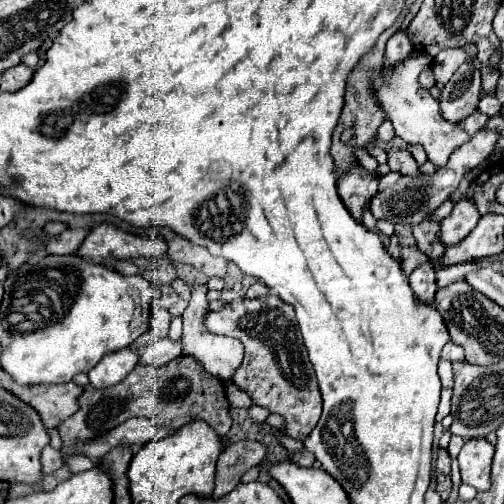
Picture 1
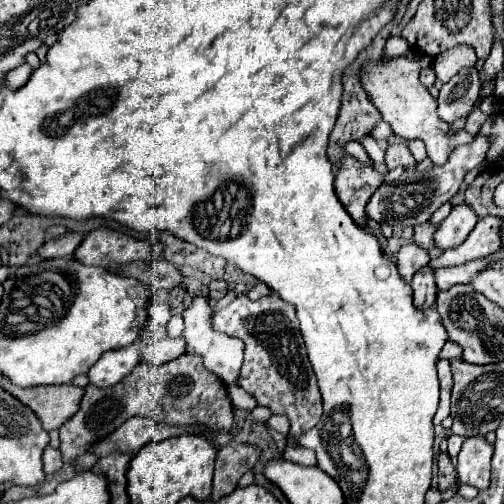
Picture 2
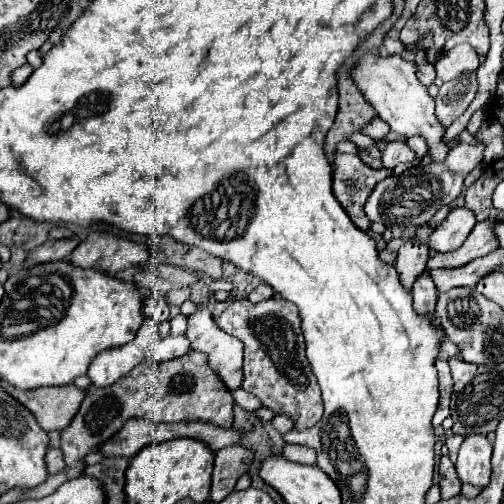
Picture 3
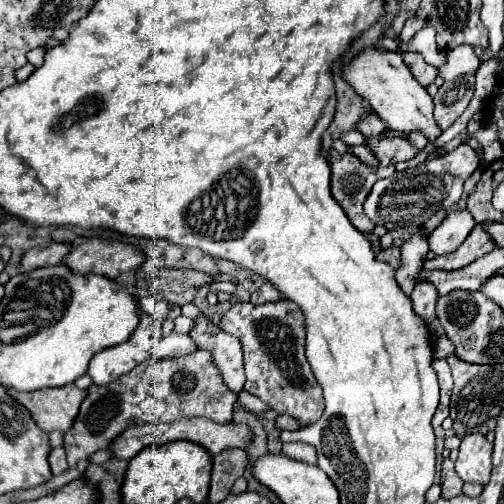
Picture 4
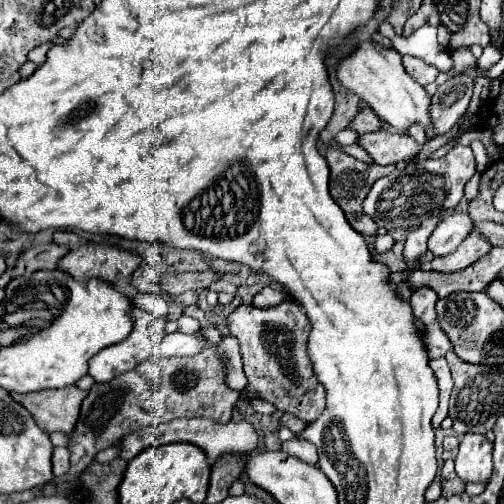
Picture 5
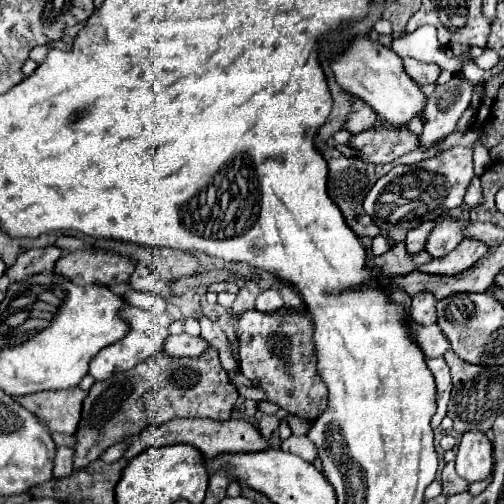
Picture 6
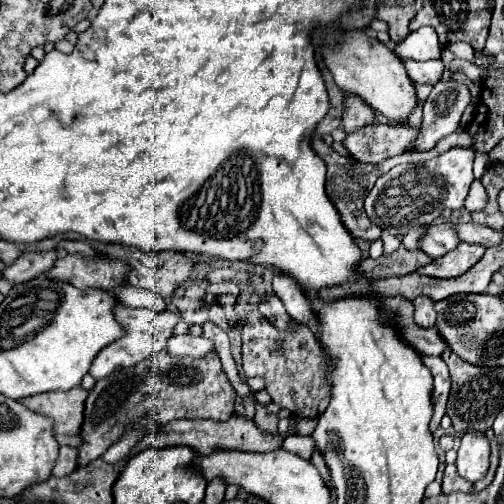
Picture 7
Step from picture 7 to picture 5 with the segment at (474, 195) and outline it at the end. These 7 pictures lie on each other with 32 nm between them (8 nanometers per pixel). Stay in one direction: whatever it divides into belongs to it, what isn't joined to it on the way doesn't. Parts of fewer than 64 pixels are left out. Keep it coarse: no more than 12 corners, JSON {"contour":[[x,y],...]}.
{"contour":[[475,173],[467,182],[464,196],[475,199],[479,192],[481,174]]}

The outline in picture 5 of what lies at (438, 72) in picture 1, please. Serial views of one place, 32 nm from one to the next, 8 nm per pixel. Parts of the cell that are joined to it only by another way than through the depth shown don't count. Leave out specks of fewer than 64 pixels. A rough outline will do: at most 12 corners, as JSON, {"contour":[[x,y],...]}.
{"contour":[[470,48],[452,52],[454,68],[450,78],[462,74],[466,68],[476,66]]}

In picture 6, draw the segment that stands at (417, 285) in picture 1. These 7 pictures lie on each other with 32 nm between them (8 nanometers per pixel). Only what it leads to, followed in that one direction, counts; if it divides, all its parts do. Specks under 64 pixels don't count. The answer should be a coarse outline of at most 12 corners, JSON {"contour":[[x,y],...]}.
{"contour":[[430,292],[412,298],[412,318],[418,324],[436,322],[436,300]]}

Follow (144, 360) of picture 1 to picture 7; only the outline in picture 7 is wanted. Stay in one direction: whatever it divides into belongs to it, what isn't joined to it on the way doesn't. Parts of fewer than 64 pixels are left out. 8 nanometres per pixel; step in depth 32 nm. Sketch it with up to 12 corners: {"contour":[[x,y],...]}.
{"contour":[[172,336],[172,356],[206,356],[214,342],[204,336]]}

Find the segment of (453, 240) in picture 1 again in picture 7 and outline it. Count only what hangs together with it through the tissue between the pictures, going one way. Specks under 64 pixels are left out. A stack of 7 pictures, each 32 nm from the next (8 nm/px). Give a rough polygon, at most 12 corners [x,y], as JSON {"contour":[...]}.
{"contour":[[432,224],[420,250],[432,260],[454,250],[460,240],[452,224]]}

